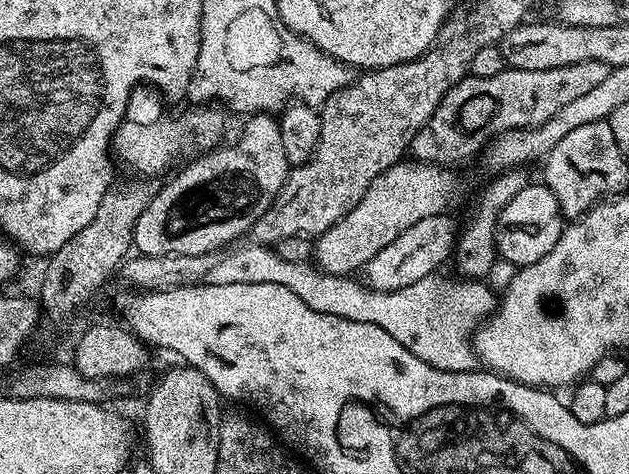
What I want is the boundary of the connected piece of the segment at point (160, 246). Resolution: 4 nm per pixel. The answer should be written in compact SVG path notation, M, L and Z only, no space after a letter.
M258 112L244 122L241 135L230 146L222 144L182 165L174 178L154 193L135 224L133 244L138 255L212 254L240 234L248 235L258 216L269 210L291 169L283 156L281 127L269 112Z

